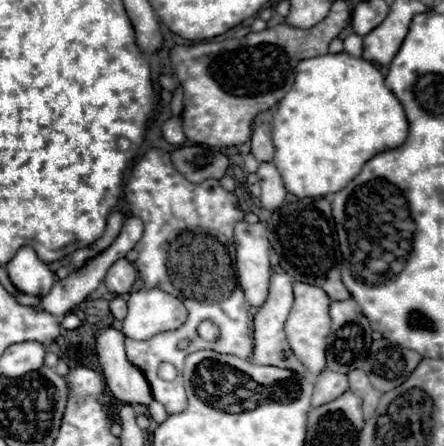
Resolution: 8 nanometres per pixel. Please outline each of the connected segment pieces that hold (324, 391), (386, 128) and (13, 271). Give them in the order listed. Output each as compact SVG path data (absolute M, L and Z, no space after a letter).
M324 369L314 383L314 395L312 395L312 407L320 407L324 403L330 403L332 399L340 397L344 391L348 391L348 377L336 375L336 371Z
M328 53L328 55L320 55L320 57L312 57L312 59L304 59L296 65L296 81L292 85L292 89L286 93L286 97L278 103L278 111L274 115L272 121L272 139L274 139L274 147L276 147L276 155L274 155L274 165L278 167L284 185L290 193L294 193L296 197L324 197L330 193L336 193L340 189L344 189L358 173L360 167L364 167L364 163L368 159L372 159L372 155L378 155L380 151L388 151L388 147L400 147L400 143L404 143L404 139L408 137L408 121L404 119L404 109L400 107L400 101L396 99L396 95L392 95L392 91L388 91L382 73L378 71L378 67L374 63L368 63L362 57L352 57L348 53Z
M22 247L16 257L6 265L10 281L20 293L30 297L44 297L56 283L56 275L42 263L32 247Z

